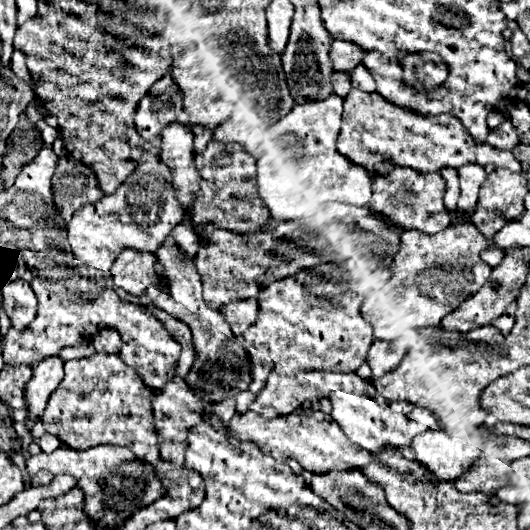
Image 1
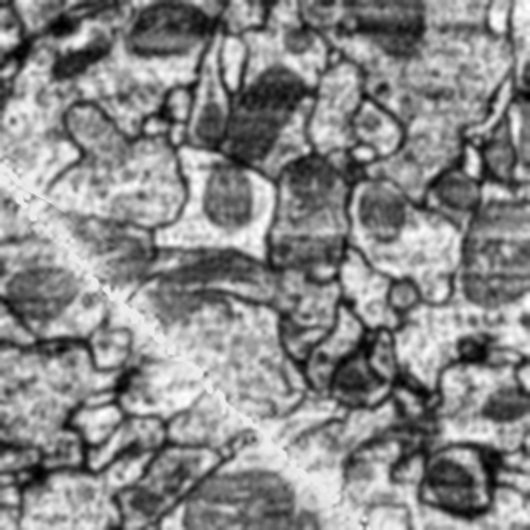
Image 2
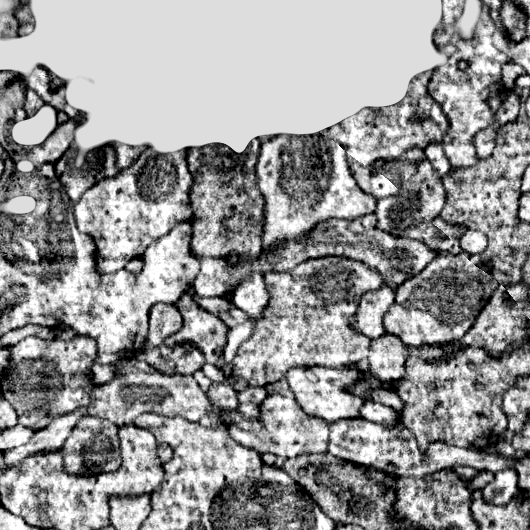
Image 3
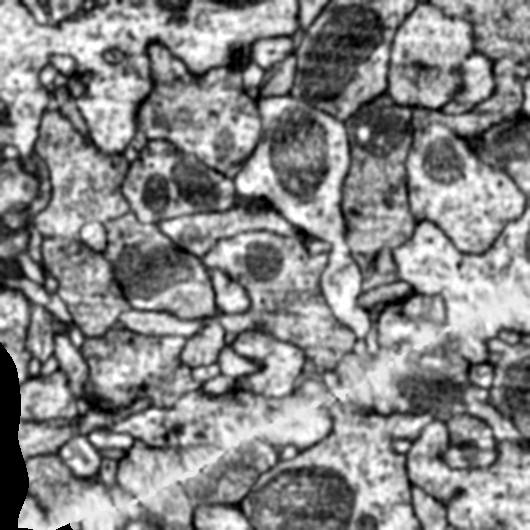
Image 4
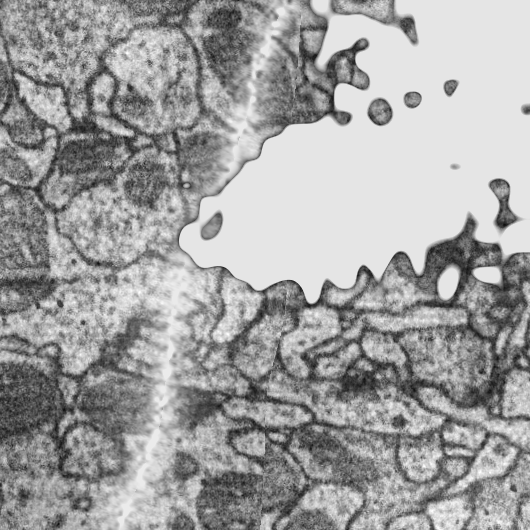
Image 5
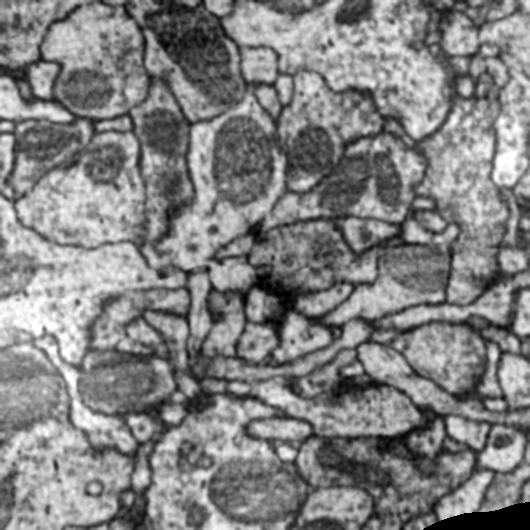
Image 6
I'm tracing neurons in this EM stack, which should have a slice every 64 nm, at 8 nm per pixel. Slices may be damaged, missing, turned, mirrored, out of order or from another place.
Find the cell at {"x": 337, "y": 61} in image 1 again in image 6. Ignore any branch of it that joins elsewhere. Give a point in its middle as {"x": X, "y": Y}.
{"x": 259, "y": 66}

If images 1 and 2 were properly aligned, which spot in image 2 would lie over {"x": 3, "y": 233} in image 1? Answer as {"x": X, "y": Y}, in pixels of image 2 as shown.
{"x": 529, "y": 247}

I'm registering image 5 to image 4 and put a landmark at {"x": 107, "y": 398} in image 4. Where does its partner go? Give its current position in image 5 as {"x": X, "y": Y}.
{"x": 470, "y": 395}

